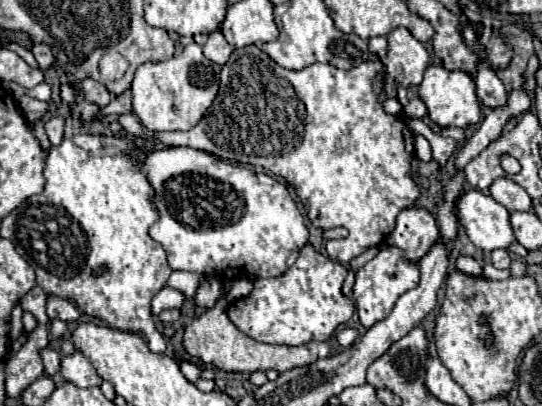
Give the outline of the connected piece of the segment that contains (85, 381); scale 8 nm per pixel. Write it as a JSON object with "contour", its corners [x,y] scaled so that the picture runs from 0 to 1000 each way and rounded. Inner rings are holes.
{"contour":[[[148,867],[114,877],[111,921],[122,941],[140,946],[144,956],[166,956],[166,951],[185,951],[188,946],[188,931],[177,921],[177,906]]]}

